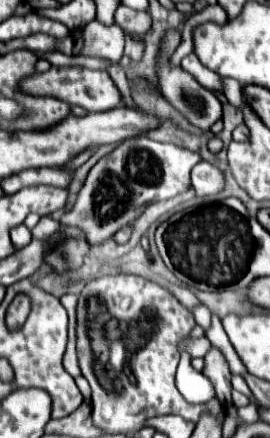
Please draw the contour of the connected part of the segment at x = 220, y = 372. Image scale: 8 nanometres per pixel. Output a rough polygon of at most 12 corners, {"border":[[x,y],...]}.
{"border":[[216,347],[204,357],[202,373],[216,399],[230,407],[230,369]]}

